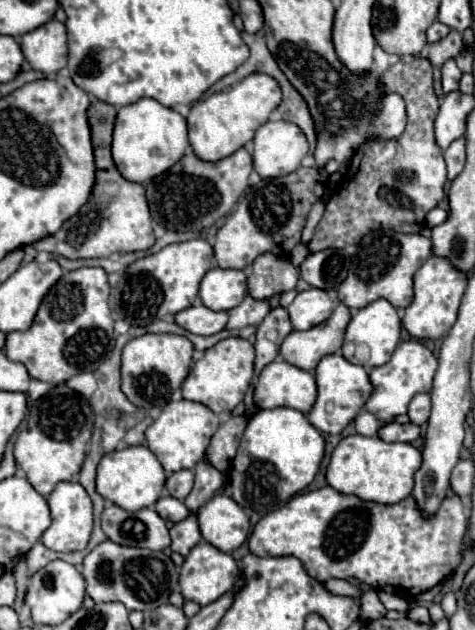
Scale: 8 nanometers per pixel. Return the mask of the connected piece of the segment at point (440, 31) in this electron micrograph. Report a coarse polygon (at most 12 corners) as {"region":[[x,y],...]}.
{"region":[[439,20],[427,28],[427,42],[435,44],[449,34]]}

